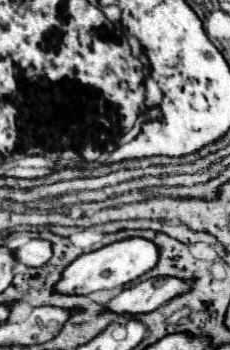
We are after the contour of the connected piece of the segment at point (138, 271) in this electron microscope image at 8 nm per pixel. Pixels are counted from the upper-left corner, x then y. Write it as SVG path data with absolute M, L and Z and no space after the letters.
M141 237L123 239L123 241L117 241L103 249L97 249L93 253L85 253L81 257L77 257L61 273L61 279L55 283L55 291L63 293L63 295L89 295L91 291L99 291L99 289L123 287L123 285L135 281L137 277L145 275L147 271L151 271L157 265L157 259L159 259L159 251L151 241L141 239Z

